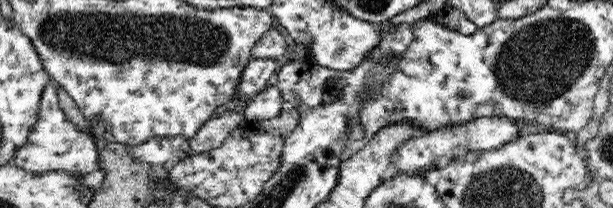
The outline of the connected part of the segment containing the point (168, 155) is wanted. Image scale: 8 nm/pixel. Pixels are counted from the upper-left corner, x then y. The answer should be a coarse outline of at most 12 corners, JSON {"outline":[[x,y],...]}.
{"outline":[[184,136],[149,138],[131,152],[167,167],[192,154]]}

